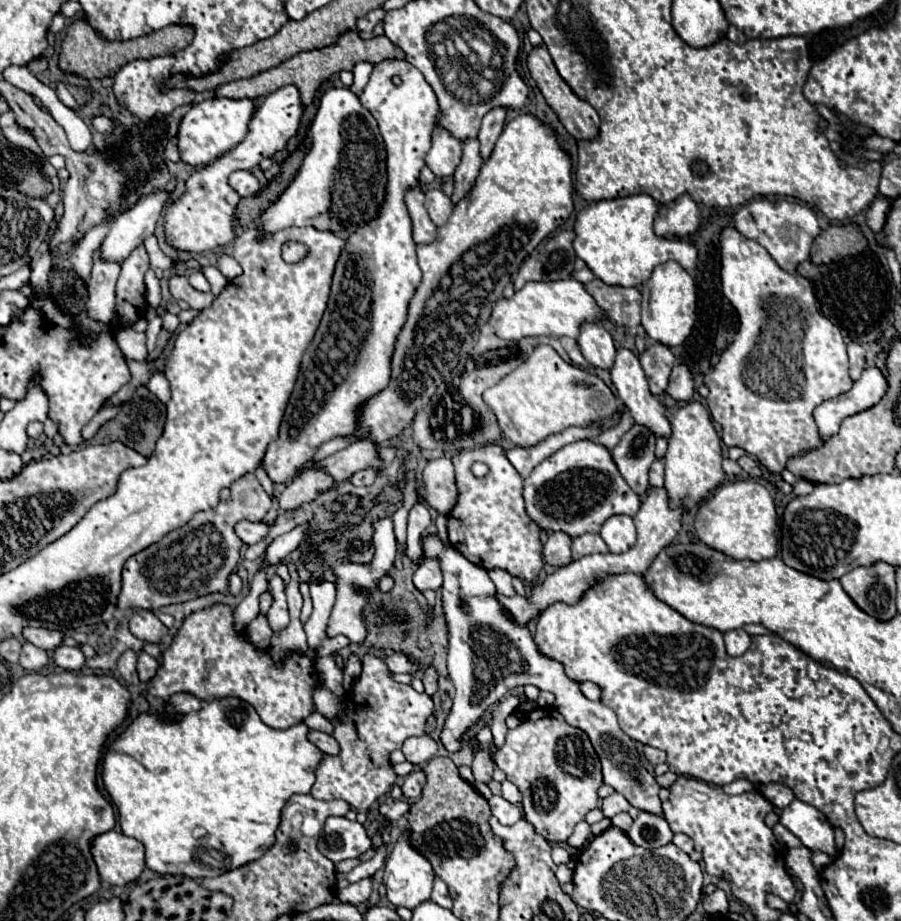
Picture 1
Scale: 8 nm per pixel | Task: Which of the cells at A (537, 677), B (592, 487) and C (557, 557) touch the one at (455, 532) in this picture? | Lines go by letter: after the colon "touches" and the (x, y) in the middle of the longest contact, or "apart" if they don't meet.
A: touches (467, 558)
B: touches (525, 509)
C: touches (542, 550)

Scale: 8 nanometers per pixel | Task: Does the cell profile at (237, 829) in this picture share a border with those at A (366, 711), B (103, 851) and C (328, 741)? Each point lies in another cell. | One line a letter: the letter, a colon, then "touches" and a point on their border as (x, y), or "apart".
A: touches (315, 774)
B: touches (140, 841)
C: touches (314, 744)

